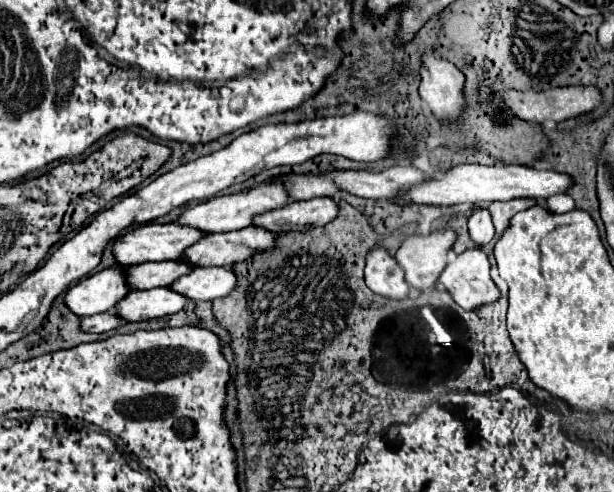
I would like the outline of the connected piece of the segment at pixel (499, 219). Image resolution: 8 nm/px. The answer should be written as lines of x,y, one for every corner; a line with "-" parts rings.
511,199
511,201
495,201
495,203
483,203
477,207
487,207
487,211
491,211
493,217
493,225
497,235
501,235
505,231
505,227
509,225
509,219
515,215
515,211
523,211
531,205
535,205
535,199

